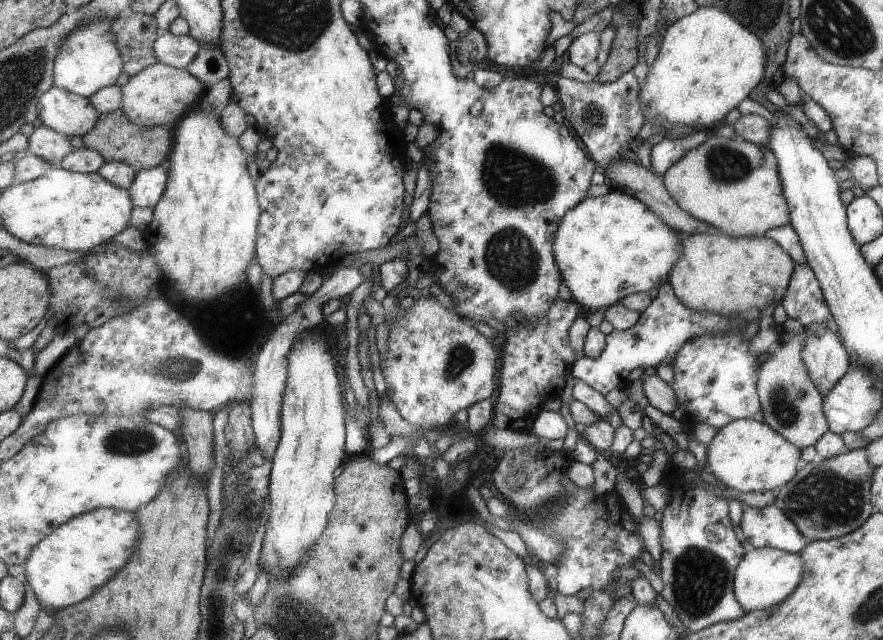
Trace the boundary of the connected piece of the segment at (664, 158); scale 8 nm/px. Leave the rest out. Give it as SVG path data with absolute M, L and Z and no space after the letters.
M702 129L695 130L682 139L671 140L663 137L651 147L650 171L662 177L670 166L680 160L682 154L685 154L690 148L695 148L706 138L707 136Z

